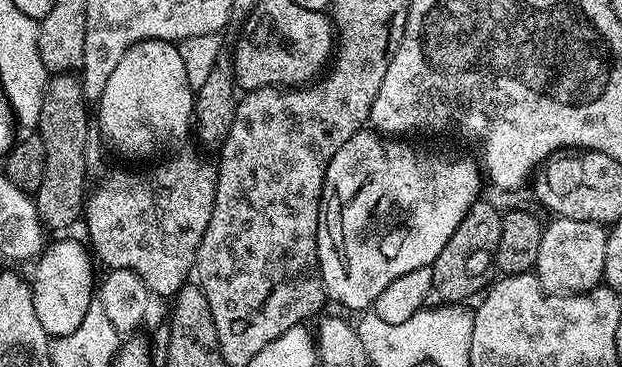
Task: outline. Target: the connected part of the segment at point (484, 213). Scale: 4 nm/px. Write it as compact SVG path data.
M478 200L465 213L451 240L443 244L443 252L439 252L432 264L433 289L436 297L441 297L442 303L454 304L453 302L461 302L472 294L480 295L490 285L495 274L493 257L499 248L501 216L500 209L496 210L491 203Z

